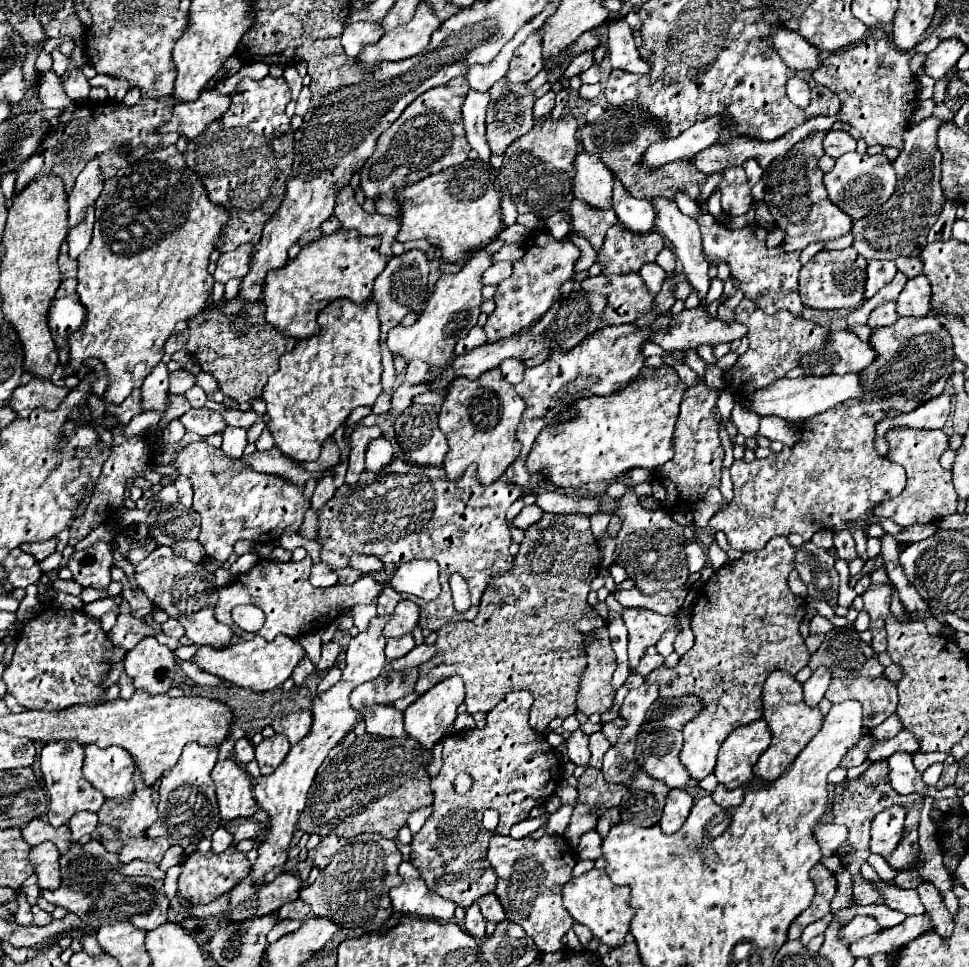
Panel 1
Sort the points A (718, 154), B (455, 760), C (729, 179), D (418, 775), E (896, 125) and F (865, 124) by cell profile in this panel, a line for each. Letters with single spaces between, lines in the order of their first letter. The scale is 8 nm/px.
A
B
C
D
E F

